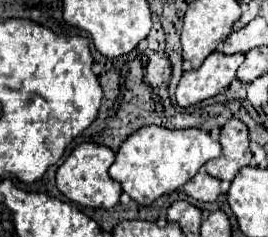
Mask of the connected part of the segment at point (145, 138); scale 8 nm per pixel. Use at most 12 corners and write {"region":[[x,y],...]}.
{"region":[[145,126],[109,176],[139,206],[185,186],[221,154],[197,128]]}

